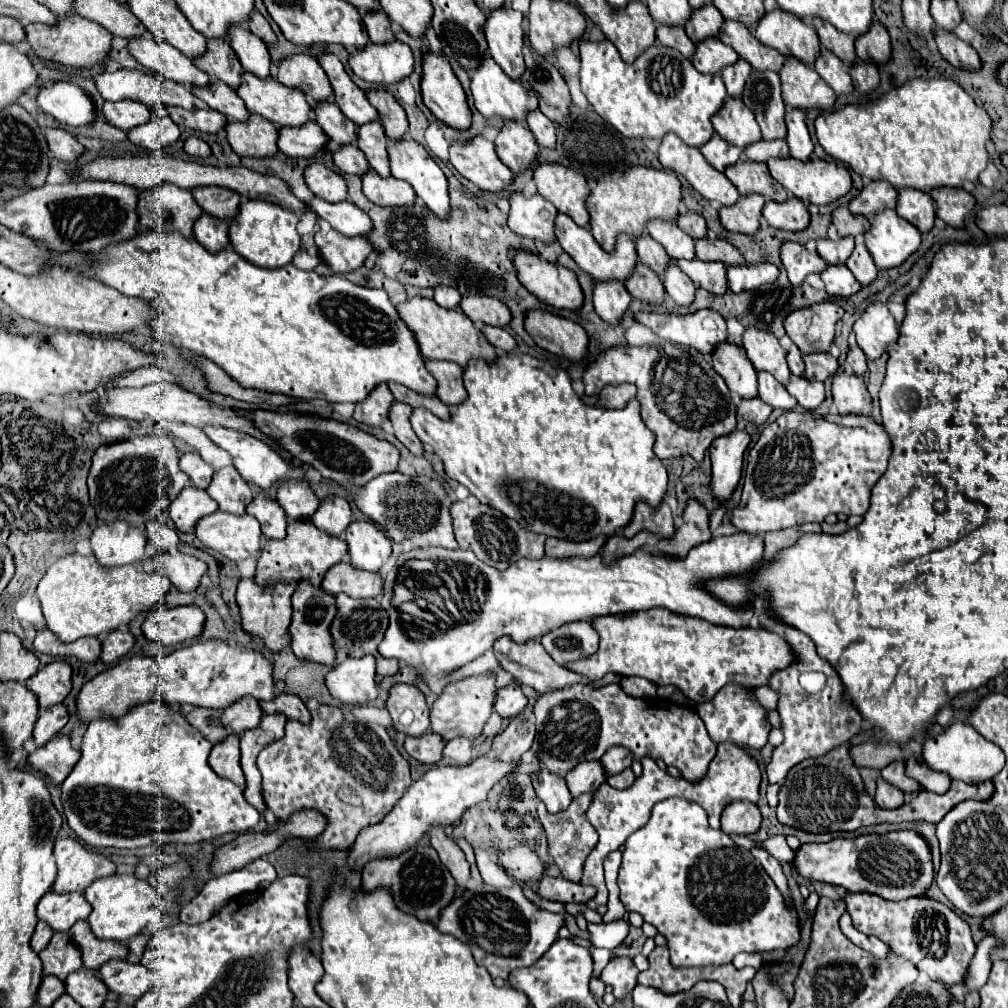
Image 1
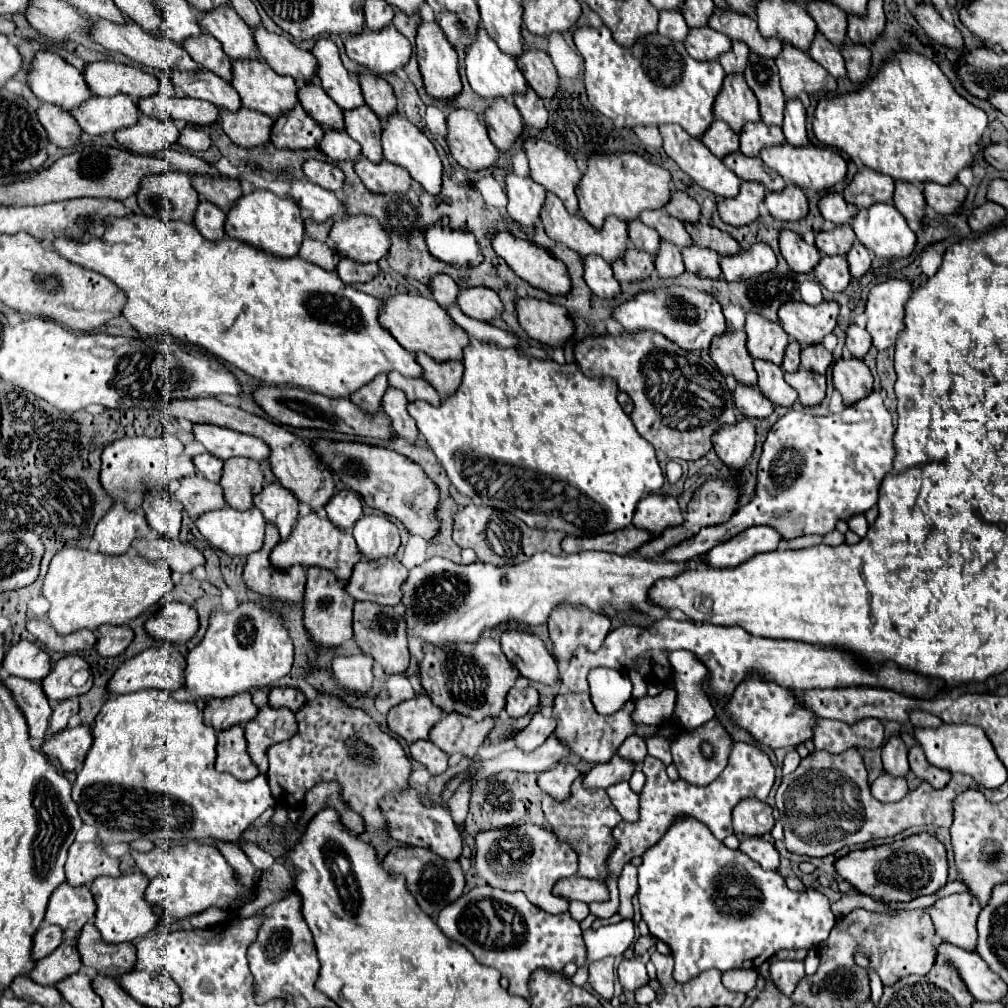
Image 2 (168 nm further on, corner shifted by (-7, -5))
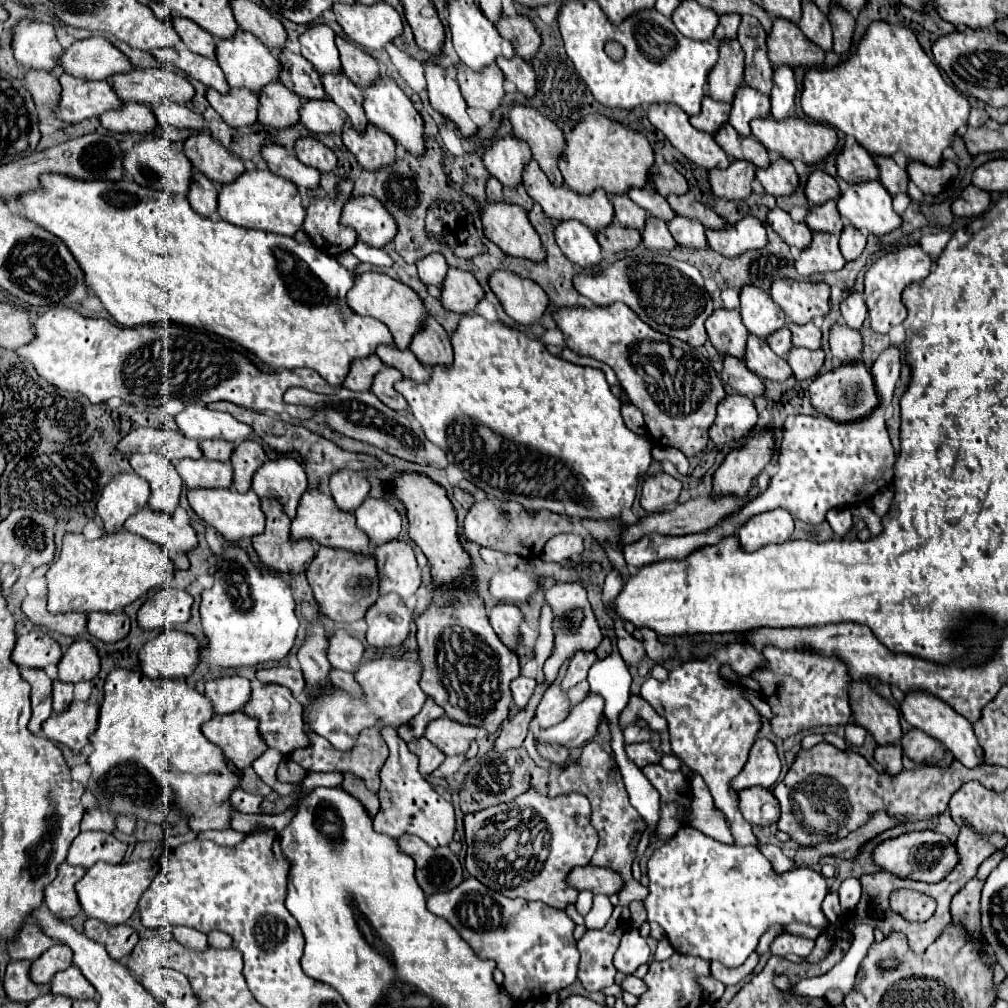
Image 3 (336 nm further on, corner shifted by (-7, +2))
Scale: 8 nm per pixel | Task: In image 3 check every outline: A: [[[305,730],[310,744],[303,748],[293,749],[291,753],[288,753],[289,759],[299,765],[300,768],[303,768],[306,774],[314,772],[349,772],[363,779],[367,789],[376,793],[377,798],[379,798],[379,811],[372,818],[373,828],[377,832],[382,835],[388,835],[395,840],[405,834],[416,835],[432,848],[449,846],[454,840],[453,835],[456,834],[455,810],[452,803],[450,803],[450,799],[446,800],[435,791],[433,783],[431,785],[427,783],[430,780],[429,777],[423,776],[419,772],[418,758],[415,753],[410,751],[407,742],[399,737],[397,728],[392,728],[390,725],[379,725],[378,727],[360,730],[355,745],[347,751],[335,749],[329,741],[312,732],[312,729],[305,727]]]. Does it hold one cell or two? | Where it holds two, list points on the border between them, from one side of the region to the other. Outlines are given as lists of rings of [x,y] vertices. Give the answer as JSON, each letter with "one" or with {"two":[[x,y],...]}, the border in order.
{"A":{"two":[[377,727],[388,749],[388,756],[379,771],[377,793]]}}

